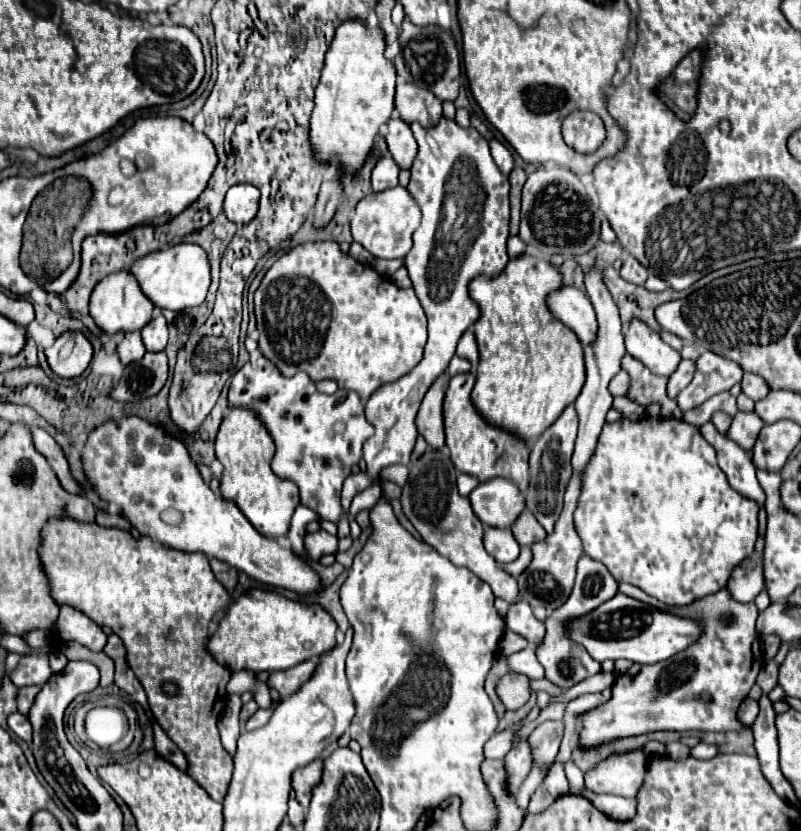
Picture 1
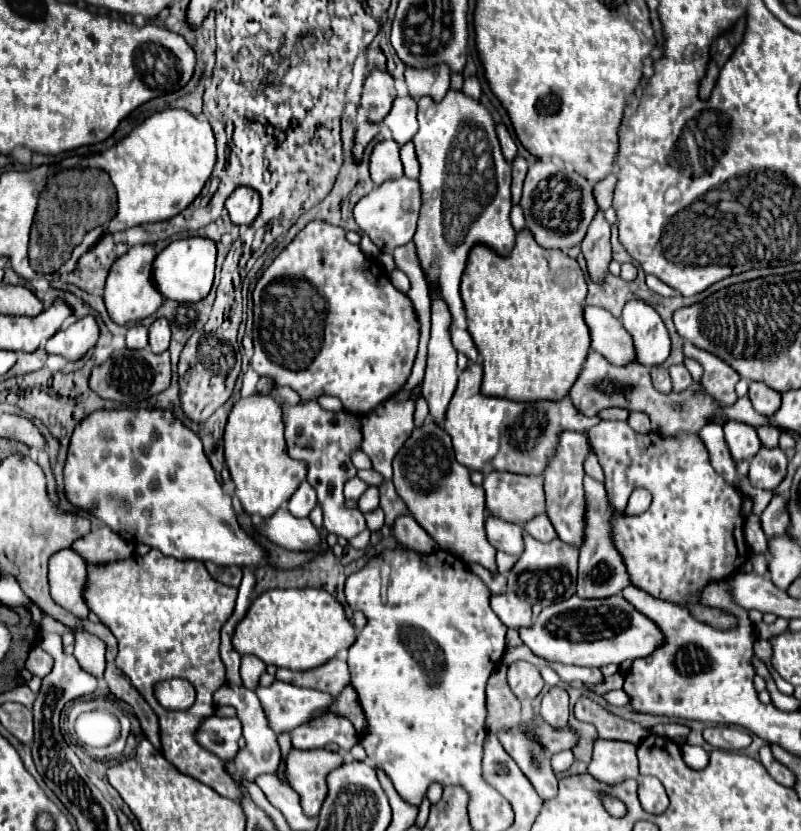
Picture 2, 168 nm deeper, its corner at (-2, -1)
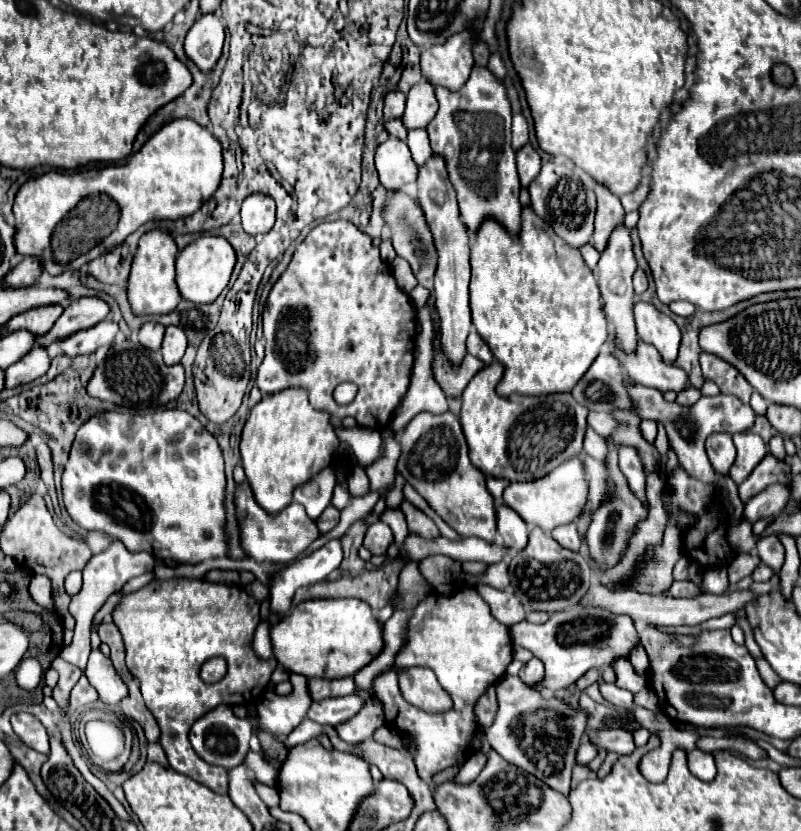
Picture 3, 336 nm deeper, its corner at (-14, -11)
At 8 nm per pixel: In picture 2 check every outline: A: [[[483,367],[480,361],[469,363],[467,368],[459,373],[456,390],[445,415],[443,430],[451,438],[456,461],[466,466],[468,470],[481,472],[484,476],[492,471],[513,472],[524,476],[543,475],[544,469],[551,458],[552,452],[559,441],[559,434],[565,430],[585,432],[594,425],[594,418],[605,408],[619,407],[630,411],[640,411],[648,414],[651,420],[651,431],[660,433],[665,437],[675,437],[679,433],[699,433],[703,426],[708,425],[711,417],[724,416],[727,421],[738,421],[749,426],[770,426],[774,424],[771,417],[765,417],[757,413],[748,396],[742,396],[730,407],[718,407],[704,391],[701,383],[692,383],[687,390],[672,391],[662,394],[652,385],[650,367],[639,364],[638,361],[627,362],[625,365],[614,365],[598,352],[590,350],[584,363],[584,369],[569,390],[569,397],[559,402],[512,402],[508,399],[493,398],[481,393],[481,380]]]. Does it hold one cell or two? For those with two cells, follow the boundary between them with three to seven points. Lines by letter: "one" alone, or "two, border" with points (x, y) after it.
A: two, border (569, 397), (571, 403), (582, 414), (586, 414), (589, 417)

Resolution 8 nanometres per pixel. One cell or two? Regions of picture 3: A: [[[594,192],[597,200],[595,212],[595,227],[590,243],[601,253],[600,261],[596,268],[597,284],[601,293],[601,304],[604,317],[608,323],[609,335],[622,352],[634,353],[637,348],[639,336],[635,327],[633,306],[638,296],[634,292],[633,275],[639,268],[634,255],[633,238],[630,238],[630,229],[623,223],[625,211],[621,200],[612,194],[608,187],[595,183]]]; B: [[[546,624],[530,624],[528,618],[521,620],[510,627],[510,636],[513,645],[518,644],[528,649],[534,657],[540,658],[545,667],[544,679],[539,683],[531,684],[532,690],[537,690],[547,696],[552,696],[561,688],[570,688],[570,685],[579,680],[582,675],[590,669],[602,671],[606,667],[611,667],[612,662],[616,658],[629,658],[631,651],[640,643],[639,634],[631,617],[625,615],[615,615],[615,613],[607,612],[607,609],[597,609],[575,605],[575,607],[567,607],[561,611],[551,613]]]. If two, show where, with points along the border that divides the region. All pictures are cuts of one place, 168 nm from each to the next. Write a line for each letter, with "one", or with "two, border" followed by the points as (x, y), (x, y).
A: two, border (622, 222), (610, 232), (601, 252)
B: one

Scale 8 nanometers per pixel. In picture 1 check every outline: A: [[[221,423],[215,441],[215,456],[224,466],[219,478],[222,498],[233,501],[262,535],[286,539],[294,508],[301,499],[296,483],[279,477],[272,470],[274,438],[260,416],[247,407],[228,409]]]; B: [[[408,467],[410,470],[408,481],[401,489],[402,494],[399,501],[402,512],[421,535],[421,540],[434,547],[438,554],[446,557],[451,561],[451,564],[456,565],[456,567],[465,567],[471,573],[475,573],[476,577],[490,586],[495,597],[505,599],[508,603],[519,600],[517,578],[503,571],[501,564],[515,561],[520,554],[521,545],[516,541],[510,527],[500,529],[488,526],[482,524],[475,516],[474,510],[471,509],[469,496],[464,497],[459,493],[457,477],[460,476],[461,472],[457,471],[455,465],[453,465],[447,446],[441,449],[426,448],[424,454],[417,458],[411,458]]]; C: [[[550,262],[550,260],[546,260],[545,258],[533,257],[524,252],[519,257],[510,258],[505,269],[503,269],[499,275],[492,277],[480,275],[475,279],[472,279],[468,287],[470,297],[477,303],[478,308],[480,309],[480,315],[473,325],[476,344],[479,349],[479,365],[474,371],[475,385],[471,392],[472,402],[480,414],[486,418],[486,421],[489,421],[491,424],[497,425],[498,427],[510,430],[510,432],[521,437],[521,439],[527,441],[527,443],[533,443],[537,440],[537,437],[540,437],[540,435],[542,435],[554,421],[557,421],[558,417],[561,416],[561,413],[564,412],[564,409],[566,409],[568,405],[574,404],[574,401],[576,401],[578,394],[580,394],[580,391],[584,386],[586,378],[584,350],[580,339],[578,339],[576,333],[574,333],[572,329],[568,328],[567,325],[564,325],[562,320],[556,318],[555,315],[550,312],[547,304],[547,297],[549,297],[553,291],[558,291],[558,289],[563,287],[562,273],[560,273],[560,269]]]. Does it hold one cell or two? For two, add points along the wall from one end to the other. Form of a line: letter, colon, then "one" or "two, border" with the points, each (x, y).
A: one
B: two, border (485, 525), (482, 537), (483, 546), (500, 564)
C: one

